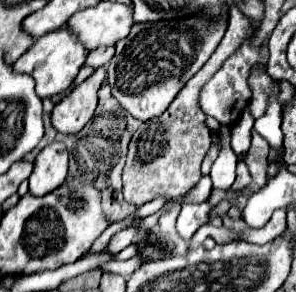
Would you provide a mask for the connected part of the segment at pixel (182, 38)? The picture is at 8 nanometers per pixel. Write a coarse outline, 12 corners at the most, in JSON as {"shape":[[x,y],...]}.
{"shape":[[135,23],[107,69],[139,121],[161,115],[227,23]]}

